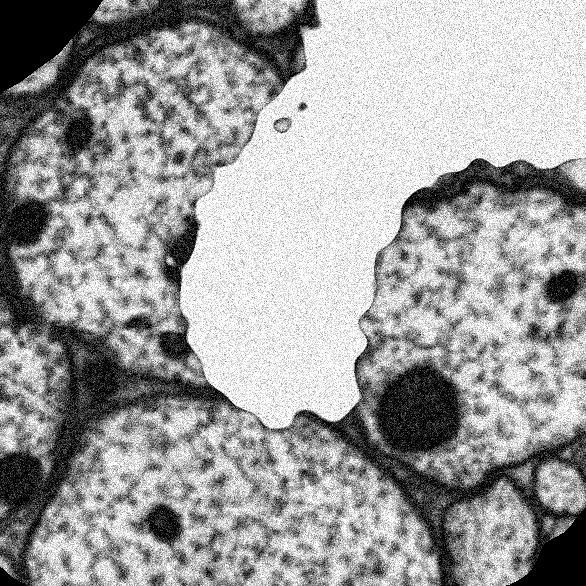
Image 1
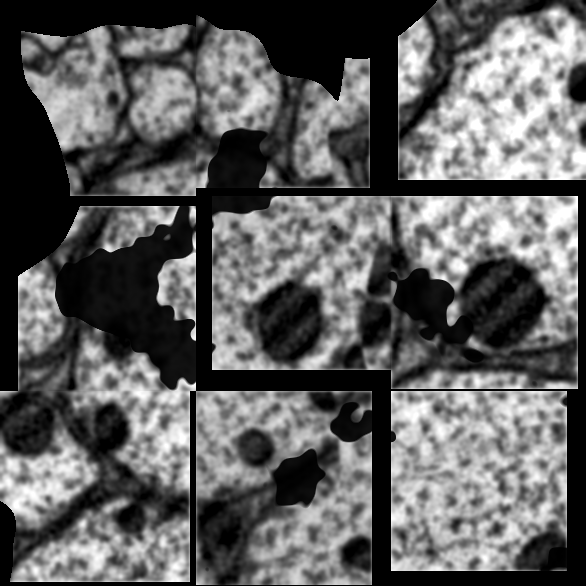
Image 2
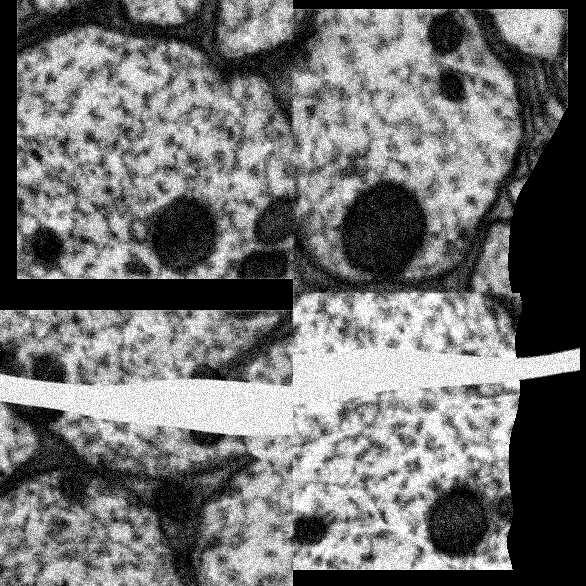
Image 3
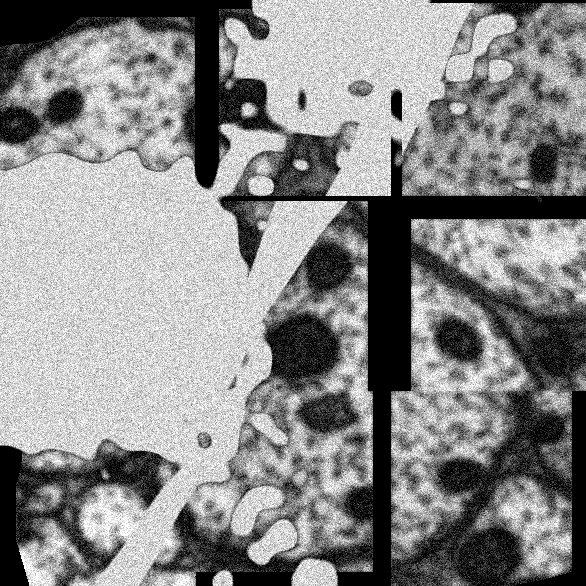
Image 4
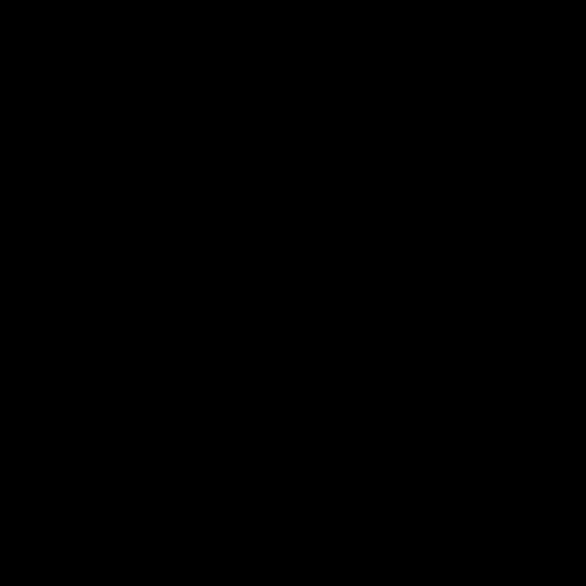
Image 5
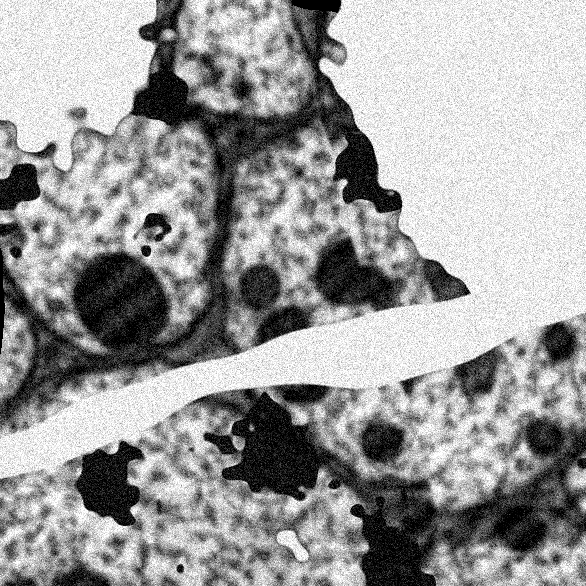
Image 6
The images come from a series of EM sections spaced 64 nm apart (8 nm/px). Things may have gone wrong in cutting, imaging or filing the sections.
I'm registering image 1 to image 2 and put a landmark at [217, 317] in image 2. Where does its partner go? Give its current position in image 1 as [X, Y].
[151, 205]

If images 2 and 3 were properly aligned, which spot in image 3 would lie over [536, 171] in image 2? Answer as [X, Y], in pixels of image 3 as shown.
[397, 110]

